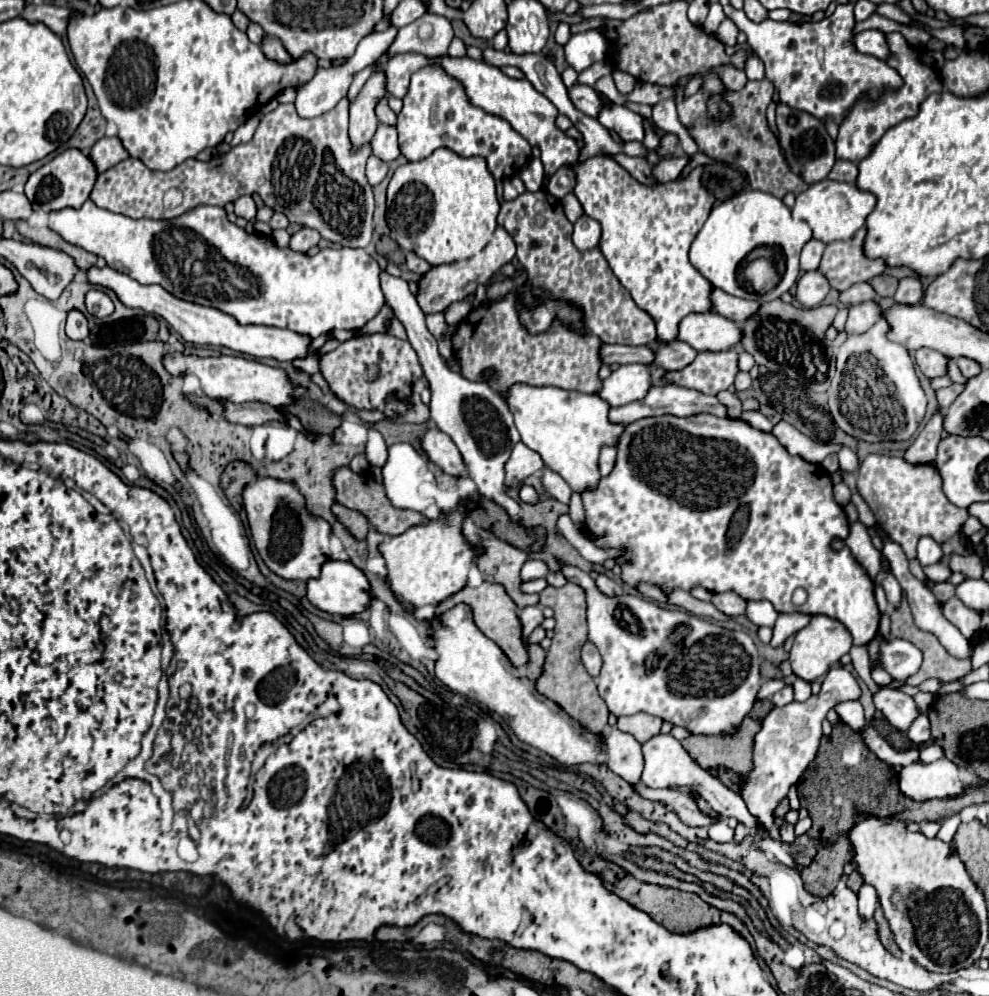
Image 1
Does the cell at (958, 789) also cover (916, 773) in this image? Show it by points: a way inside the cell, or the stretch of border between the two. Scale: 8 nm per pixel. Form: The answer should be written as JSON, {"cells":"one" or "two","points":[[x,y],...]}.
{"cells":"one","points":[[937,783]]}

